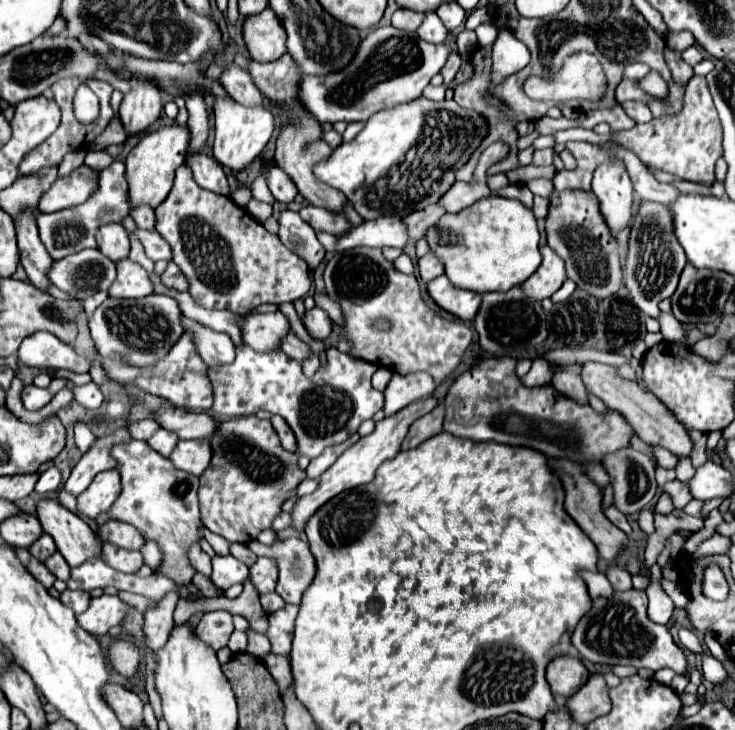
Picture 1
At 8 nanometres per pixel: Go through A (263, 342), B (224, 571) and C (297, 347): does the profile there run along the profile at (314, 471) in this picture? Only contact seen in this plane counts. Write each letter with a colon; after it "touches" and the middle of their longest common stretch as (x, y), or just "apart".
A: apart
B: apart
C: apart

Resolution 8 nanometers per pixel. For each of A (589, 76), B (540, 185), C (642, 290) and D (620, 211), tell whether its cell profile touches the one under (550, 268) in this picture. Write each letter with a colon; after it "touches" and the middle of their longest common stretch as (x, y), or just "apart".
A: apart
B: apart
C: apart
D: apart

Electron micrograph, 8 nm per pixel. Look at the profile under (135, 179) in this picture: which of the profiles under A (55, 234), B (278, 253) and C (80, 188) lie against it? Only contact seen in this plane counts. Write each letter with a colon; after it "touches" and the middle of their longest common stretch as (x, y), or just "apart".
A: touches (127, 183)
B: touches (172, 184)
C: apart

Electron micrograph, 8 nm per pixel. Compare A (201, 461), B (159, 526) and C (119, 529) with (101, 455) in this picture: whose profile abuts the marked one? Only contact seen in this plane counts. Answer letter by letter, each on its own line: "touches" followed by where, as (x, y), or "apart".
A: apart
B: touches (112, 447)
C: apart

